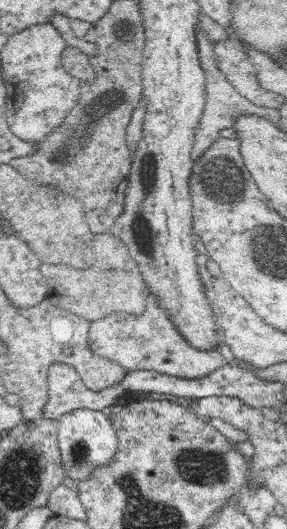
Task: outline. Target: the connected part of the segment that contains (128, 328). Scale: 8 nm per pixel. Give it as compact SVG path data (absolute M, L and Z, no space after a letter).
M147 290L147 313L133 317L125 312L115 312L105 319L95 319L89 323L89 348L101 357L115 360L127 372L135 370L155 370L156 372L183 379L197 379L209 375L226 364L217 347L209 351L195 349L169 321L168 313L159 307L159 300Z

